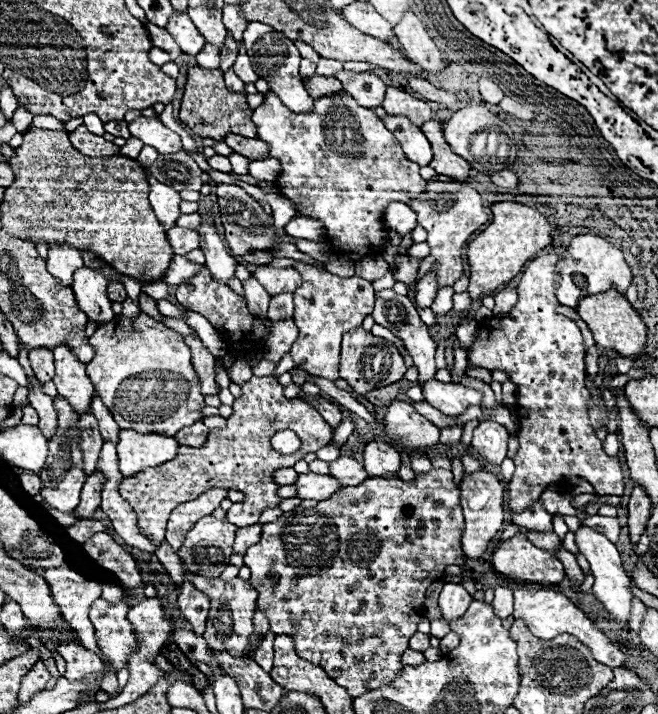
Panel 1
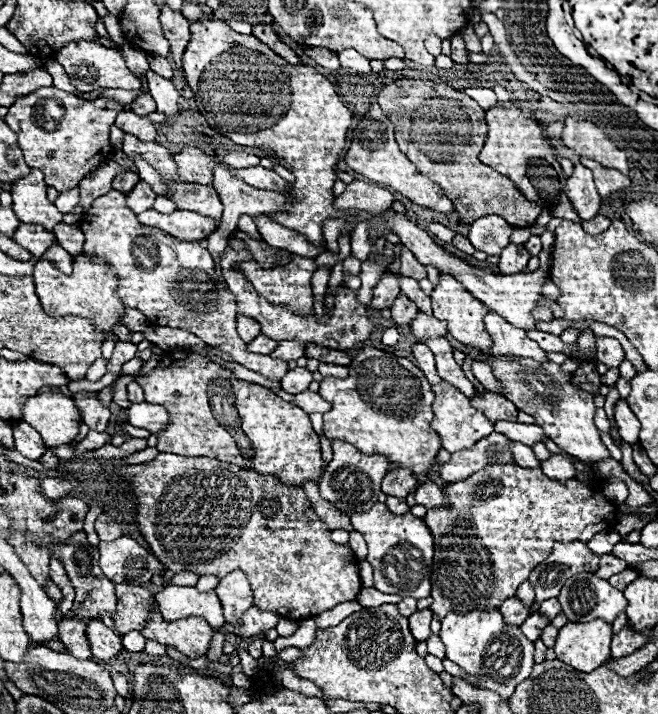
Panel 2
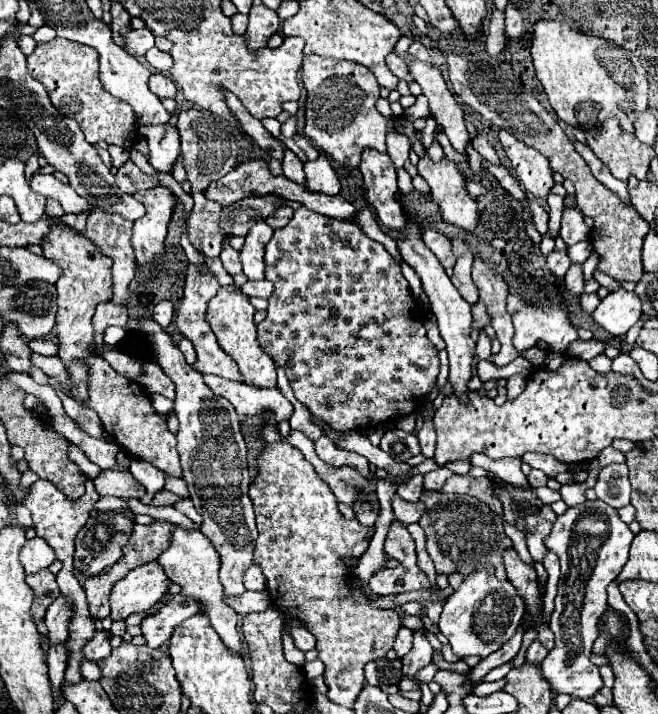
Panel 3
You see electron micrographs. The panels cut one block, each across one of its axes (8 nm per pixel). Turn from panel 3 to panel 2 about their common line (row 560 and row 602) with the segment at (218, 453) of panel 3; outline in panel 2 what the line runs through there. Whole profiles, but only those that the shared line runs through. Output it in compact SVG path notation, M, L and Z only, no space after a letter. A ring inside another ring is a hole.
M240 570L224 576L216 588L216 594L222 602L226 622L236 622L252 606L252 590L248 578Z

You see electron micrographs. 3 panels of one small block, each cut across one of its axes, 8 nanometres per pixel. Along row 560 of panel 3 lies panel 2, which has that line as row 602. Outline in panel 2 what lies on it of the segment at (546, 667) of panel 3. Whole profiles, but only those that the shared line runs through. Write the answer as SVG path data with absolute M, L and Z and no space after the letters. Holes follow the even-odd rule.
M590 572L568 578L558 600L562 604L562 612L572 622L590 622L596 618L614 622L626 608L624 594L612 588L608 580L600 580Z

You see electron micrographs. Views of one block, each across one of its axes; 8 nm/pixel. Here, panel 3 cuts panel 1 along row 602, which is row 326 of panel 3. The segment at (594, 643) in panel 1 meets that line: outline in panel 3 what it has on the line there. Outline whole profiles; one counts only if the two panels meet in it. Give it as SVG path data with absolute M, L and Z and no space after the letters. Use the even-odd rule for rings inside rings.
M510 292L507 297L507 311L512 317L514 330L516 330L512 339L513 346L516 350L534 348L540 340L546 342L552 350L566 350L568 344L572 344L574 340L578 340L578 332L572 326L568 314L556 305L537 306L535 304L526 304L520 298L520 294Z

